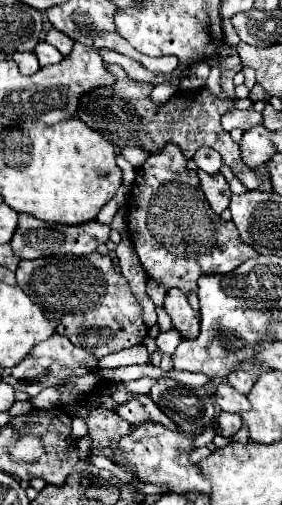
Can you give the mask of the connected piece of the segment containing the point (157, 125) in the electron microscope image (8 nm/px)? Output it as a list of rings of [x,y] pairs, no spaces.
[[[109,66],[109,72],[115,74],[117,84],[111,88],[97,88],[81,98],[77,118],[81,118],[89,128],[97,130],[105,140],[109,140],[117,148],[137,146],[145,152],[157,152],[167,142],[175,142],[185,158],[193,158],[195,150],[201,146],[211,146],[223,156],[223,164],[233,170],[233,174],[241,180],[247,190],[255,190],[261,184],[257,172],[249,170],[239,156],[239,144],[235,144],[221,128],[221,116],[235,108],[235,92],[233,92],[233,70],[221,70],[221,94],[211,94],[209,88],[199,92],[177,90],[165,104],[157,104],[151,100],[153,84],[137,82],[127,76],[127,72],[119,66]]]

